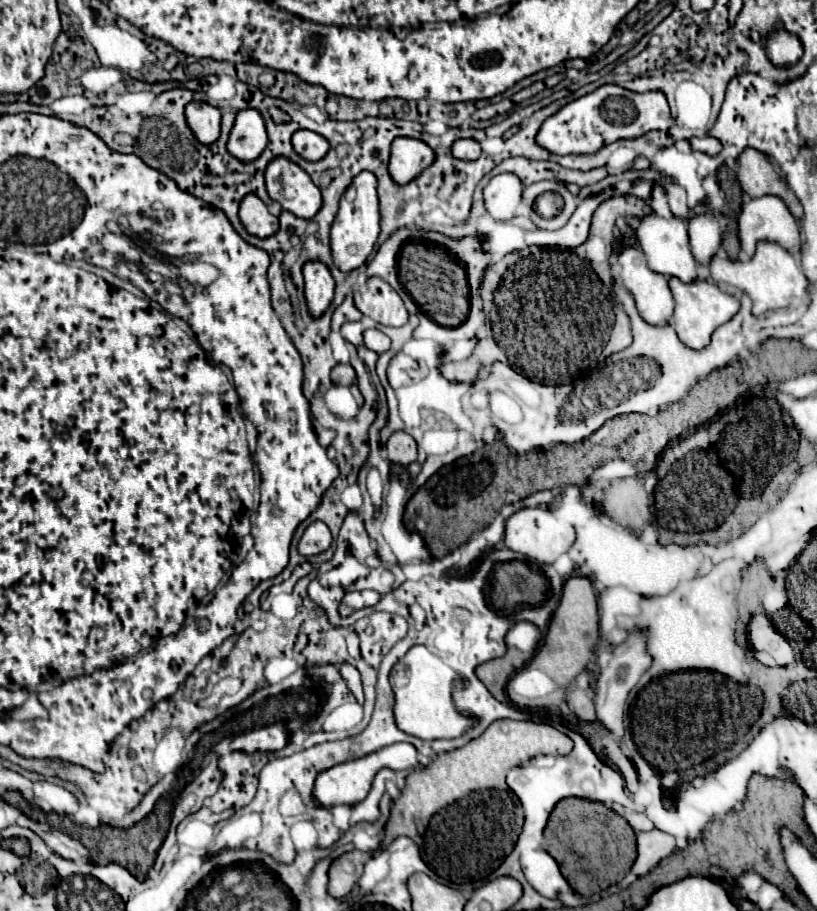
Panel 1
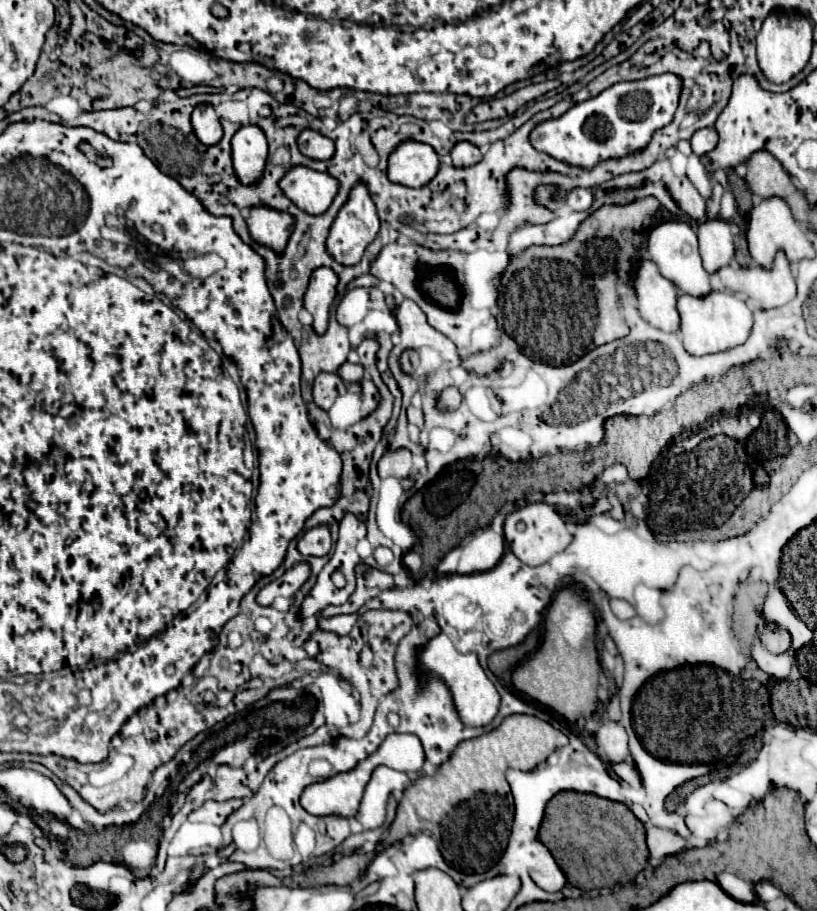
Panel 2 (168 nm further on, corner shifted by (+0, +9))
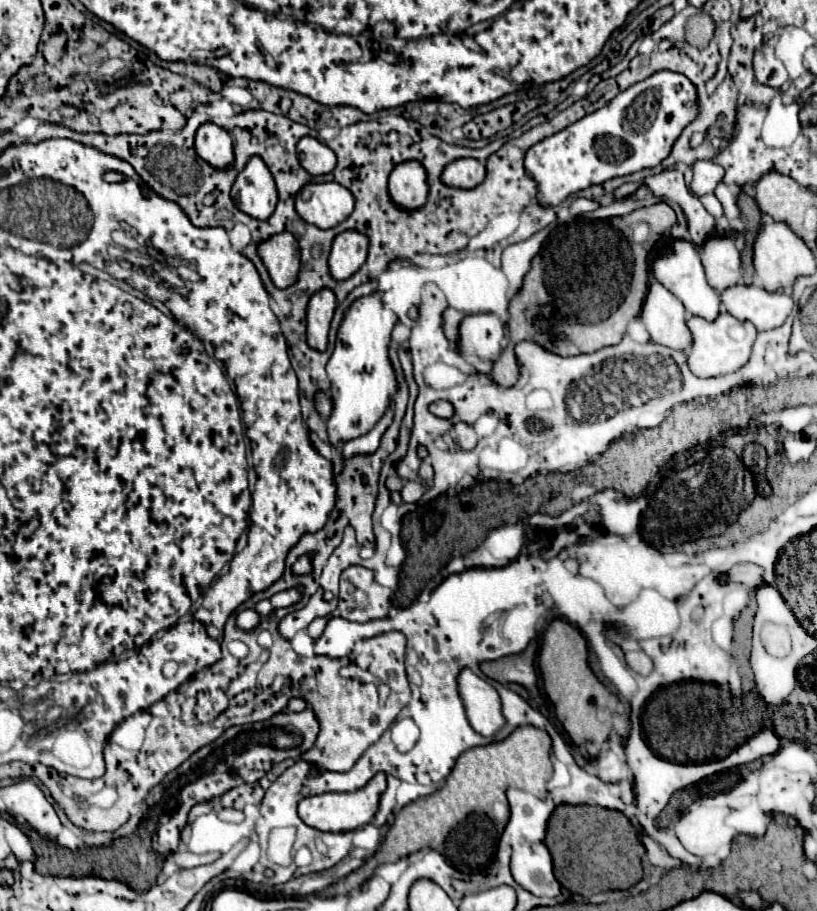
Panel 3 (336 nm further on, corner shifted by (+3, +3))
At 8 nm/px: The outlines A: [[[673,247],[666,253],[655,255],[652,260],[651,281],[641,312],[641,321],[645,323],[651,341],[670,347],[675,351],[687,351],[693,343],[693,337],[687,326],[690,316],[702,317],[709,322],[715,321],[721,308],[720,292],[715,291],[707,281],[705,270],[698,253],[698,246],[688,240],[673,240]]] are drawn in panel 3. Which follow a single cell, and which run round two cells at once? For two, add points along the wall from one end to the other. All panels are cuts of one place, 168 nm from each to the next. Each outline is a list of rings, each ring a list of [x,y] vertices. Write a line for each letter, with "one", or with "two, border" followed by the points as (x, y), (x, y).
A: two, border (651, 279), (658, 280), (684, 306), (690, 315)

